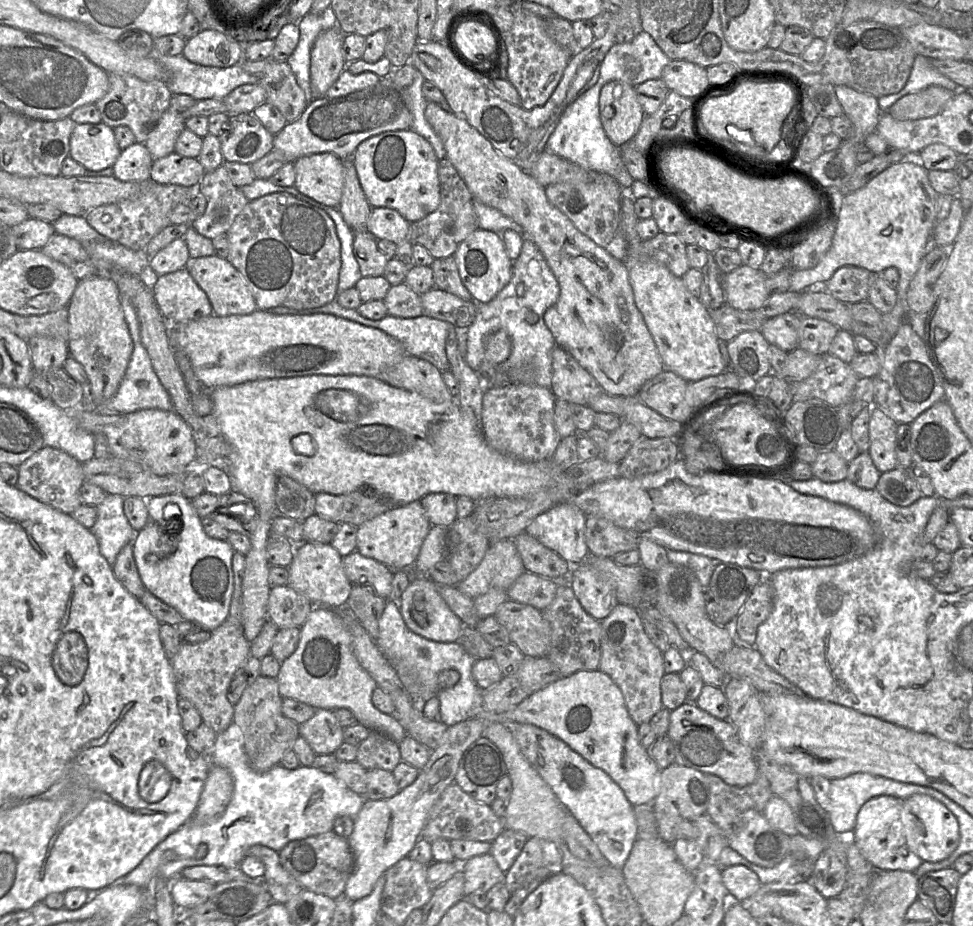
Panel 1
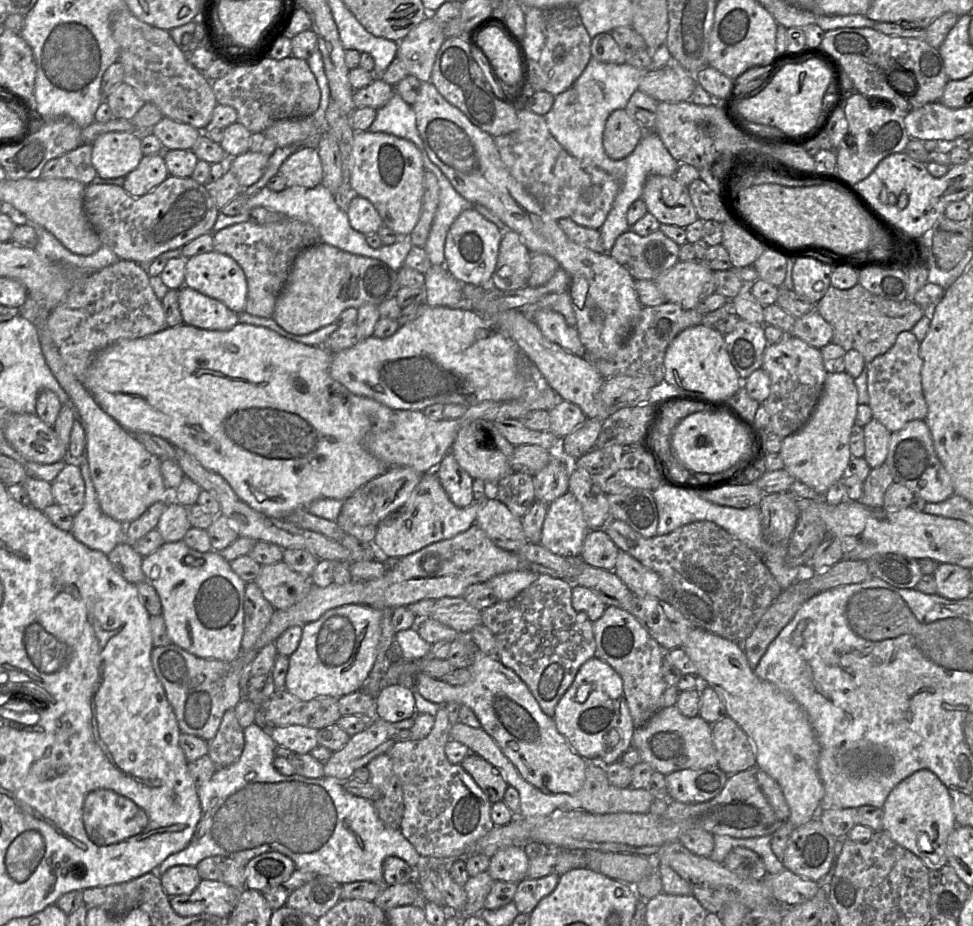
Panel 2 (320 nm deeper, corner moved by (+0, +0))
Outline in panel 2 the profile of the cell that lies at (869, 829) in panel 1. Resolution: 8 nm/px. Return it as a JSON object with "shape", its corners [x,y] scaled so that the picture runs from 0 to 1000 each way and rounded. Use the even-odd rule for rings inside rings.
{"shape":[[[946,832],[918,851],[906,871],[908,897],[940,922],[955,940],[973,934],[972,910],[984,892],[972,849],[955,832]]]}

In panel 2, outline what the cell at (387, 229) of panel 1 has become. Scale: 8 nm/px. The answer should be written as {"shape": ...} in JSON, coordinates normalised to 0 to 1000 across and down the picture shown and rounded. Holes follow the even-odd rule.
{"shape":[[[362,211],[356,218],[355,229],[362,247],[372,254],[387,252],[394,243],[387,227],[373,213]]]}

